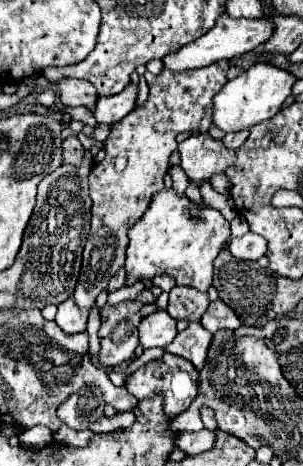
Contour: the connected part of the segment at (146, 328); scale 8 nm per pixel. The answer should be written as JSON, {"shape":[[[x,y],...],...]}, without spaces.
{"shape":[[[167,311],[147,315],[139,325],[139,341],[145,349],[165,347],[177,335],[177,321]]]}

